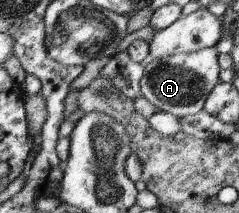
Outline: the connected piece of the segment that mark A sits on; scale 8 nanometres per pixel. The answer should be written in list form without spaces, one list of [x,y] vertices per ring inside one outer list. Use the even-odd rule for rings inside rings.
[[[215,46],[203,48],[193,53],[180,53],[167,57],[152,59],[143,63],[143,71],[140,79],[140,96],[144,97],[151,105],[162,112],[169,112],[175,117],[189,117],[202,109],[203,103],[209,91],[218,82],[219,64]]]

